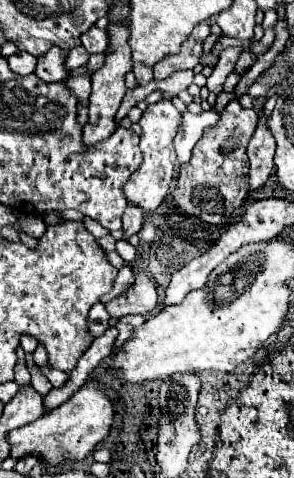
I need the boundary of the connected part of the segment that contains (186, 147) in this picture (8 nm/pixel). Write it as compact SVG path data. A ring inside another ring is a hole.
M209 109L207 113L199 113L199 115L183 113L181 125L175 135L175 151L177 151L179 167L191 159L191 149L195 147L195 143L203 135L203 131L207 127L211 127L213 123L217 123L217 119L221 119L221 113L217 109Z

